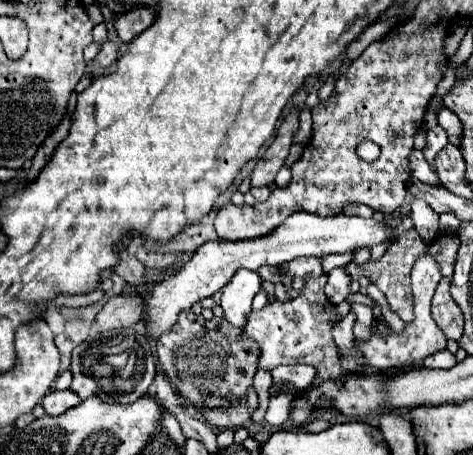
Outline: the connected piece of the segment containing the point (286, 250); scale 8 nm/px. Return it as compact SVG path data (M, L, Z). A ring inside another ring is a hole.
M295 212L269 236L253 238L245 242L243 240L241 242L223 242L223 240L207 242L195 250L193 258L175 276L165 278L161 284L155 284L157 288L151 290L151 296L147 300L147 312L145 312L145 322L149 326L147 334L157 340L161 334L169 332L177 322L179 312L189 310L195 302L201 302L203 298L209 298L215 292L219 292L233 278L237 268L257 270L263 264L279 266L299 256L327 256L327 254L341 254L341 252L351 252L359 248L373 248L375 244L385 242L391 232L393 230L389 226L385 226L383 222L375 222L373 218L369 220L359 216L321 218L317 214Z

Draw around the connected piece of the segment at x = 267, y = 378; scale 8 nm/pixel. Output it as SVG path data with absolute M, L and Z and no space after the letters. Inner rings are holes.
M257 370L255 382L253 382L253 388L255 388L257 396L259 396L259 406L257 406L255 414L253 414L255 424L263 424L263 416L265 416L267 404L269 404L269 386L271 386L271 372Z

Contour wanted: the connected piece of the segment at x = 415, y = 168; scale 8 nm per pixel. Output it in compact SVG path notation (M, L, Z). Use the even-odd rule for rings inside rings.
M413 150L409 156L409 166L411 166L411 176L419 178L419 181L431 186L441 186L437 173L427 164L425 156L421 150Z

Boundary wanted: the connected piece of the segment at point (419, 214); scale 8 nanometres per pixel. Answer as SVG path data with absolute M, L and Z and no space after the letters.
M411 200L411 220L415 224L415 230L421 238L427 238L427 244L433 242L439 234L439 214L425 204L425 200Z

